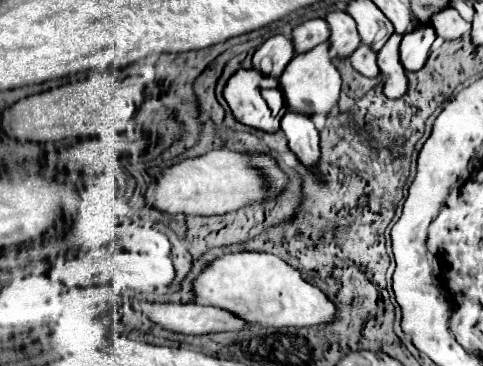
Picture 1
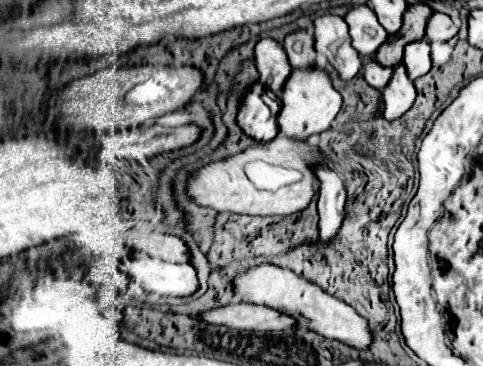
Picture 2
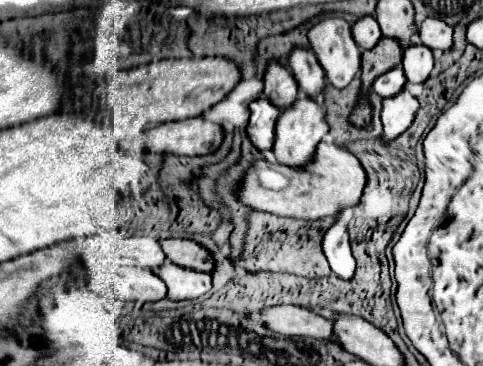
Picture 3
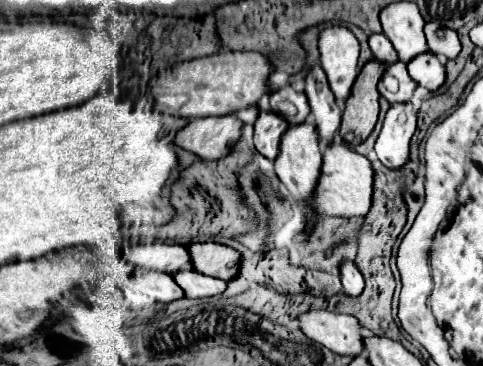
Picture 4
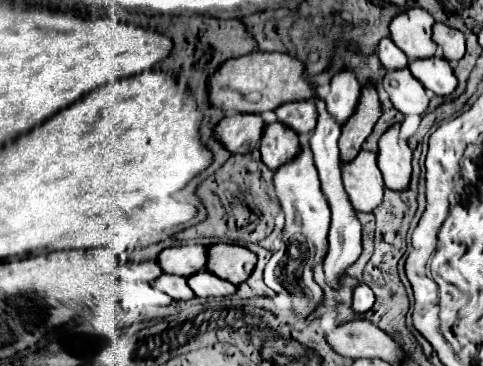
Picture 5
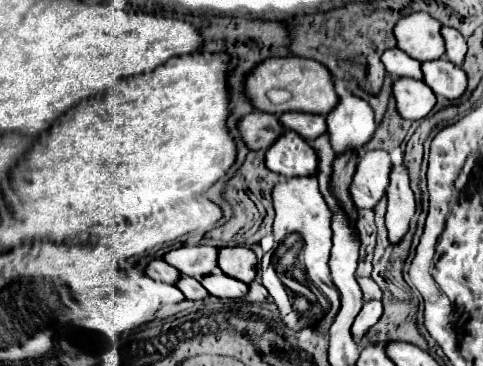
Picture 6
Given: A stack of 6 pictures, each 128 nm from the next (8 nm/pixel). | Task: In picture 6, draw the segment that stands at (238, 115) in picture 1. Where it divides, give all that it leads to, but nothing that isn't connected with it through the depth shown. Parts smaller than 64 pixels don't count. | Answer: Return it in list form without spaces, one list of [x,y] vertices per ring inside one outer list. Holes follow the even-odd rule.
[[[286,130],[266,152],[266,166],[286,178],[318,176],[316,150],[292,130]]]

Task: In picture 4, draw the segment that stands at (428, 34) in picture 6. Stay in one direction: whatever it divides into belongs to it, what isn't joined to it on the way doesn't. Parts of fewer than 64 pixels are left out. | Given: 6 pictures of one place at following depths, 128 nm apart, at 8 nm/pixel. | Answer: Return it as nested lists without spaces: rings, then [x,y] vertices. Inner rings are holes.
[[[396,2],[380,12],[380,22],[384,34],[396,48],[402,62],[408,62],[424,52],[428,52],[424,36],[424,18],[412,2]]]

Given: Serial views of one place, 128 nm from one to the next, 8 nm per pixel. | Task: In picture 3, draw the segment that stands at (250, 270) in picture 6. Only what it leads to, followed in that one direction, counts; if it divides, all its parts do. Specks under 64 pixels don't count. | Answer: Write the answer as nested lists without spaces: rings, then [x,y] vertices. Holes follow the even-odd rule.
[[[190,240],[190,244],[180,244],[180,248],[174,250],[174,256],[166,256],[166,258],[170,262],[178,264],[178,266],[192,268],[192,270],[198,270],[198,272],[212,274],[214,268],[216,268],[210,250],[206,250],[204,246],[200,246],[194,240]]]

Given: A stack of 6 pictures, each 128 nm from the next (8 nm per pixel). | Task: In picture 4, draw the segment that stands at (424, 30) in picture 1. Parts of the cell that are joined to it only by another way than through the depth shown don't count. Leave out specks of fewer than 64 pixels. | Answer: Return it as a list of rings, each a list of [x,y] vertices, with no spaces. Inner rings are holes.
[[[432,52],[420,54],[414,60],[410,60],[408,74],[414,82],[418,82],[418,86],[428,88],[430,92],[436,92],[446,82],[446,70],[438,62],[436,54],[432,54]]]

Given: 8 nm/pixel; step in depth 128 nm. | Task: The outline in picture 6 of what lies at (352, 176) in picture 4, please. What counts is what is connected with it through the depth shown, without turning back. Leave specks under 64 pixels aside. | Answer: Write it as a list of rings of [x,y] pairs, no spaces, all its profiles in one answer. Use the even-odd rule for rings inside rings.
[[[370,150],[360,156],[350,184],[350,194],[358,210],[374,208],[384,198],[390,172],[392,162],[386,150]]]

